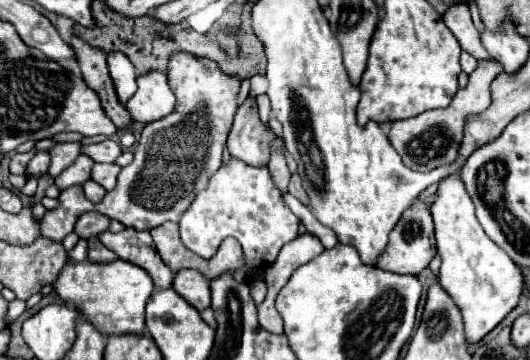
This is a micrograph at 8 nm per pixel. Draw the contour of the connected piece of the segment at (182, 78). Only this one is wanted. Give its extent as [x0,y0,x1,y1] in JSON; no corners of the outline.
[40,50,240,242]

